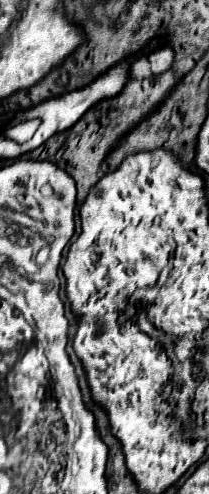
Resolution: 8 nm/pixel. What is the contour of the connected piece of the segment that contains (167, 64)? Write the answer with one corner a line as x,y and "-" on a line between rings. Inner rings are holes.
161,47
161,49
157,49
155,53
151,53
151,55
149,55
151,71
153,71
155,75
165,73
167,69
171,69
173,61
175,61
175,51
173,51
173,49
169,49
169,47

